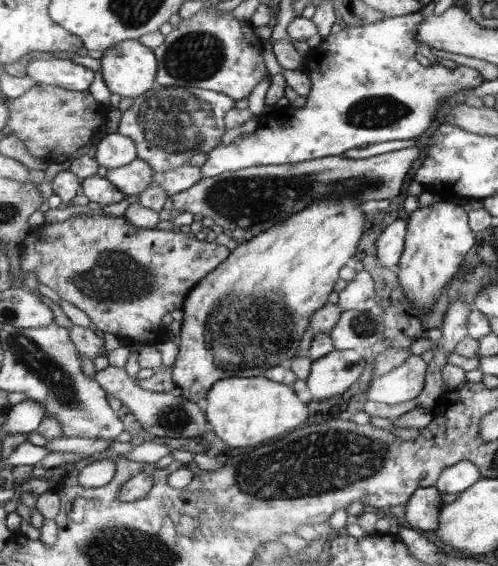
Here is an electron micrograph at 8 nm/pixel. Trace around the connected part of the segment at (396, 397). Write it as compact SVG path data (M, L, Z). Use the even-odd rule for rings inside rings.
M411 354L395 369L371 379L367 399L387 405L411 401L423 392L426 373L427 363Z

